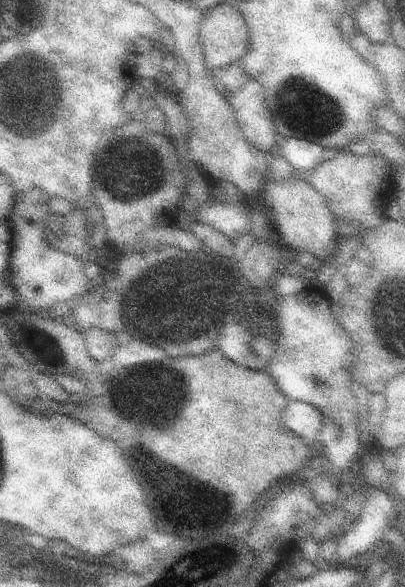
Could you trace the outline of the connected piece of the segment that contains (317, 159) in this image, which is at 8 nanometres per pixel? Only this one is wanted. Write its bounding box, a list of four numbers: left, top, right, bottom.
[279,137,325,173]

